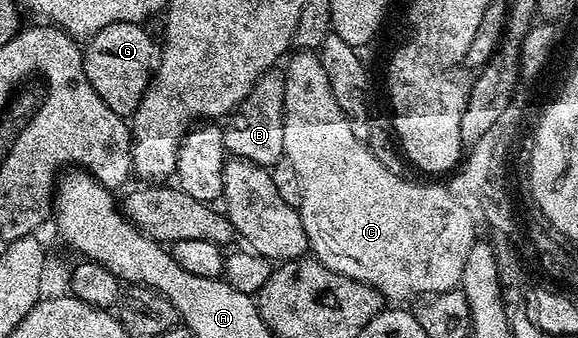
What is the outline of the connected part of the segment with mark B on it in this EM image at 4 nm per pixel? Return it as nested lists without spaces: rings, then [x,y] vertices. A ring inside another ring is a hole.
[[[280,70],[264,71],[255,81],[251,93],[228,116],[224,124],[225,150],[230,156],[246,159],[260,167],[273,168],[285,154],[283,121],[285,120],[285,76]]]

